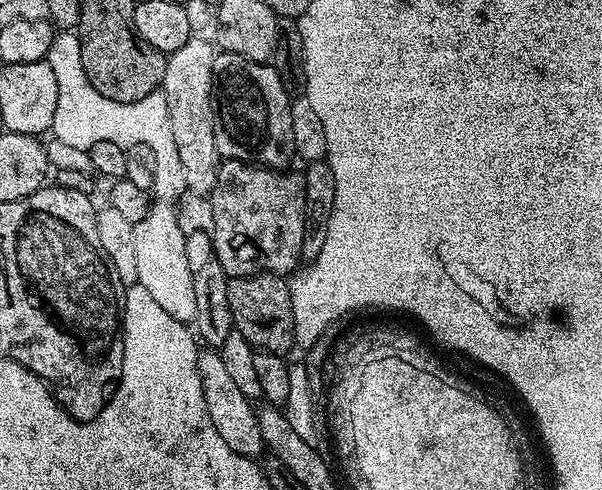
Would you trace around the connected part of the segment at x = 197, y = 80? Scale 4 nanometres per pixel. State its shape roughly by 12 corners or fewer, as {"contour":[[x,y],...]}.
{"contour":[[193,35],[167,54],[162,92],[187,192],[208,195],[217,50]]}

